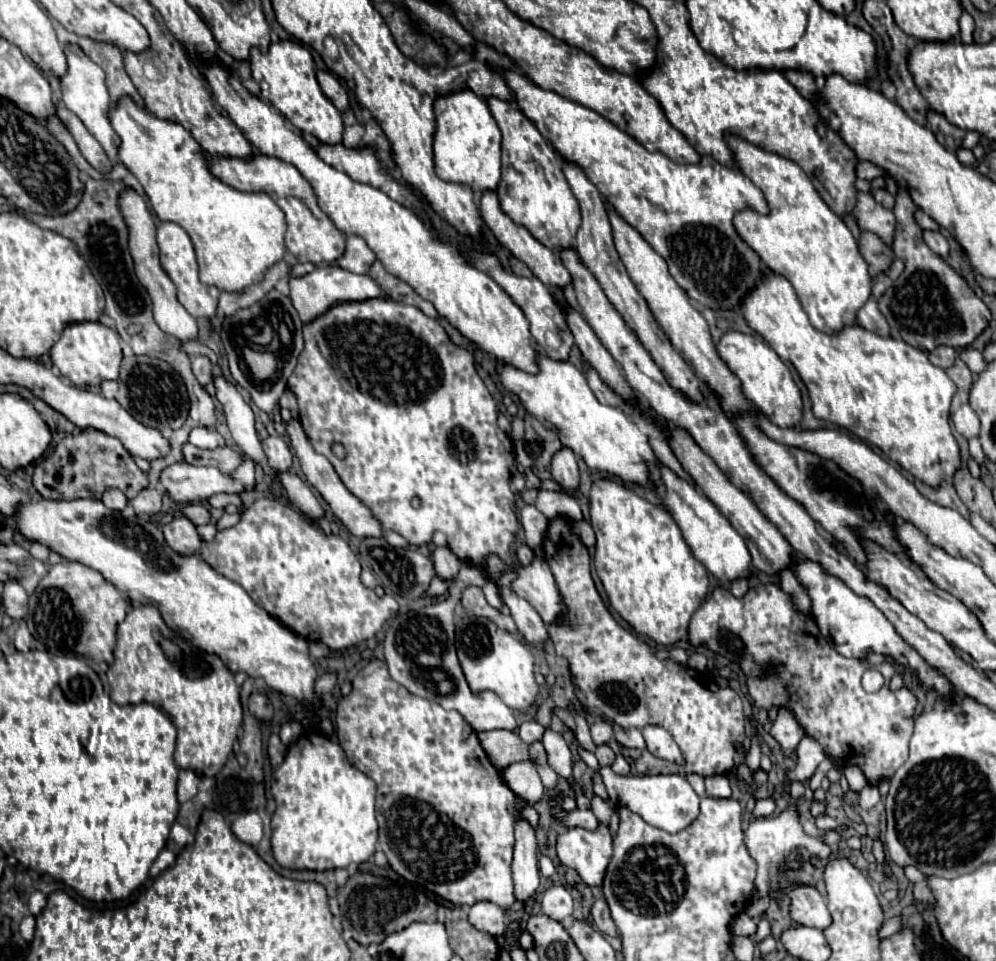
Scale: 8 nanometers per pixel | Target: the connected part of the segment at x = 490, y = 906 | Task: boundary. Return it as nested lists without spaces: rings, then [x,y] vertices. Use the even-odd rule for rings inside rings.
[[[479,901],[469,909],[469,923],[479,931],[501,937],[505,933],[505,911],[491,901]]]

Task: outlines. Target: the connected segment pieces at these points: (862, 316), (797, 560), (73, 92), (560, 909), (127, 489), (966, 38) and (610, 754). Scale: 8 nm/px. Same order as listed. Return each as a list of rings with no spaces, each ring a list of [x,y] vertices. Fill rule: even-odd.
[[[869,297],[869,301],[857,311],[857,325],[861,325],[863,329],[869,329],[873,333],[881,333],[883,337],[889,335],[889,325],[887,325],[885,317],[881,315],[881,311],[877,309],[877,303],[873,297]]]
[[[793,557],[791,569],[793,569],[797,581],[801,583],[801,587],[807,591],[807,595],[811,599],[811,615],[817,621],[821,633],[825,633],[825,637],[829,637],[829,641],[833,641],[833,647],[843,657],[865,657],[869,653],[883,653],[883,655],[893,657],[903,667],[915,671],[919,681],[923,685],[927,685],[929,689],[935,689],[939,695],[947,695],[947,693],[953,691],[951,683],[941,673],[933,671],[923,661],[923,657],[897,635],[897,631],[893,629],[889,619],[867,597],[853,593],[841,579],[829,575],[815,561],[809,561],[809,559],[803,559],[803,557]]]
[[[65,45],[65,55],[69,61],[69,73],[61,79],[61,91],[63,91],[63,105],[71,109],[89,129],[89,133],[101,143],[111,163],[119,161],[119,137],[111,127],[109,111],[111,111],[111,99],[105,87],[105,73],[99,65],[95,65],[77,45]]]
[[[563,885],[549,887],[541,899],[541,911],[555,921],[561,921],[573,913],[573,897]]]
[[[85,429],[81,433],[81,441],[77,437],[61,439],[55,451],[35,465],[33,485],[43,497],[101,499],[105,489],[117,487],[127,495],[127,499],[133,499],[143,487],[147,487],[147,475],[133,463],[131,453],[121,445],[117,437],[111,437],[97,429]]]
[[[969,13],[961,15],[959,25],[961,25],[961,41],[967,43],[967,45],[973,43],[973,29],[975,29],[975,25],[973,25],[973,19],[969,17]]]
[[[599,745],[595,749],[595,757],[599,759],[601,765],[611,765],[613,759],[615,759],[615,751],[609,747],[609,745]]]

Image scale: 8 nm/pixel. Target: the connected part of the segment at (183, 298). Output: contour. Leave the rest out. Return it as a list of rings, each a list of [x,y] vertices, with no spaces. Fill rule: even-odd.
[[[159,223],[157,227],[157,245],[159,245],[159,257],[161,257],[161,267],[163,271],[169,275],[169,279],[175,283],[177,287],[177,299],[179,303],[193,315],[193,317],[213,317],[215,307],[217,307],[217,299],[219,299],[219,289],[205,285],[199,281],[197,277],[197,261],[195,261],[195,251],[193,251],[193,243],[187,235],[187,231],[177,225],[177,223]]]

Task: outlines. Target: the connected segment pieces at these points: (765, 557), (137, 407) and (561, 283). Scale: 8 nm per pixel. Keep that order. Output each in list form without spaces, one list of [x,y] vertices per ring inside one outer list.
[[[669,429],[669,437],[673,437],[673,441],[669,441],[669,447],[677,455],[677,459],[685,467],[685,471],[693,477],[697,487],[719,507],[719,511],[731,521],[731,525],[737,529],[737,533],[745,539],[747,549],[751,553],[753,567],[759,571],[765,571],[769,575],[777,575],[783,567],[789,567],[789,557],[793,557],[793,549],[785,541],[785,537],[777,531],[777,527],[759,513],[759,509],[753,505],[753,501],[741,489],[737,489],[729,481],[729,477],[725,477],[725,473],[721,473],[721,469],[717,469],[717,465],[713,465],[713,459],[709,455],[705,455],[699,449],[699,445],[683,429]]]
[[[147,355],[125,357],[121,363],[121,375],[115,381],[101,383],[101,395],[115,399],[133,419],[153,429],[179,429],[189,415],[189,397],[179,373],[165,361]]]
[[[483,193],[481,195],[481,217],[483,221],[489,225],[489,229],[495,233],[495,237],[499,239],[499,243],[503,247],[507,247],[517,259],[521,259],[533,273],[535,277],[545,283],[545,285],[551,285],[551,287],[559,287],[559,289],[565,289],[567,285],[571,285],[571,273],[565,269],[565,265],[561,263],[559,259],[559,253],[553,253],[551,249],[543,247],[537,239],[531,237],[531,233],[519,225],[515,225],[501,209],[499,209],[499,201],[497,201],[497,193]]]

